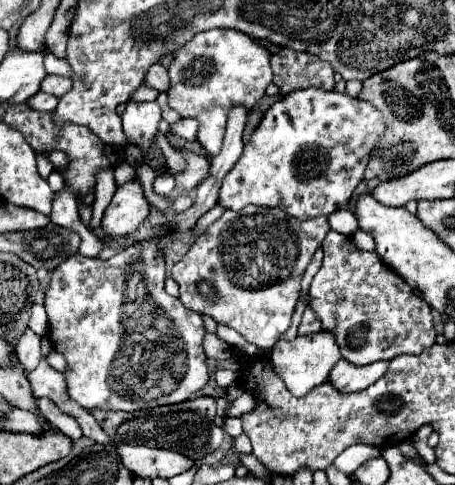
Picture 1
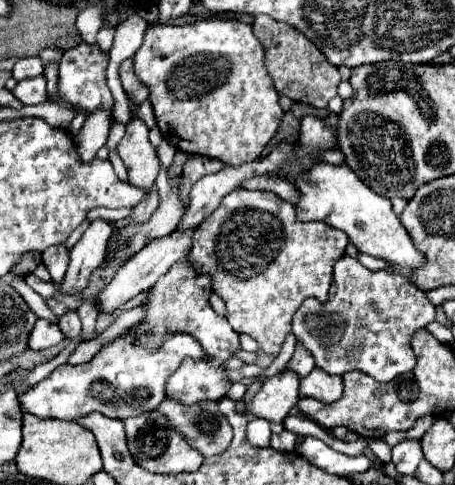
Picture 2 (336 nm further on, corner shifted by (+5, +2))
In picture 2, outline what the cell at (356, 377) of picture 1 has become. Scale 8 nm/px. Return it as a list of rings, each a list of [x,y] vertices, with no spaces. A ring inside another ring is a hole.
[[[313,369],[299,385],[299,397],[311,397],[321,403],[333,403],[343,395],[343,379],[329,375],[321,369]]]

